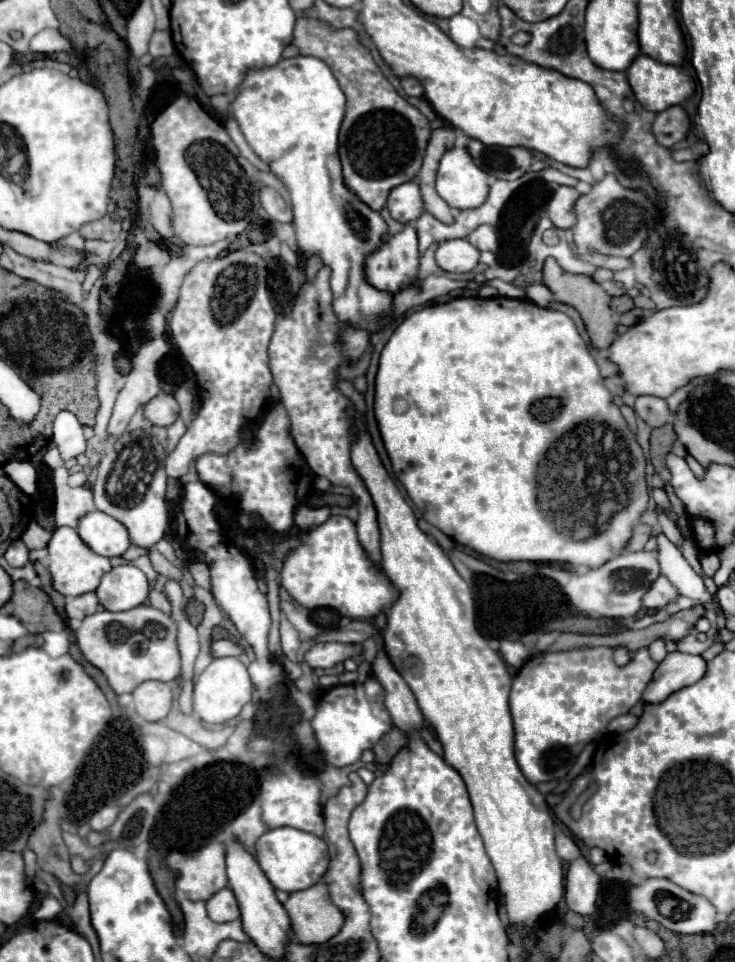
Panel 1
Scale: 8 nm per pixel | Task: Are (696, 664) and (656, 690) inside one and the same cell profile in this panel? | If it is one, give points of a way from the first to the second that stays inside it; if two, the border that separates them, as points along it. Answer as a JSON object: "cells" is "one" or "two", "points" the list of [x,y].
{"cells":"one","points":[[662,683]]}

